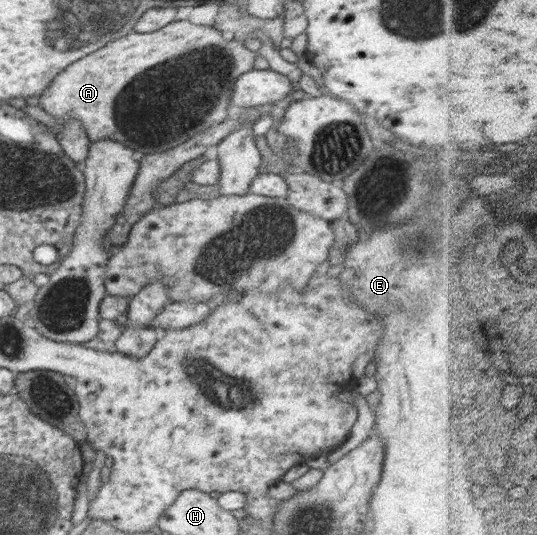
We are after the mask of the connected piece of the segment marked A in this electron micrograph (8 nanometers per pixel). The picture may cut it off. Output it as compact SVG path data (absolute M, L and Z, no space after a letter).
M178 20L157 29L152 32L131 32L123 37L116 37L107 42L101 49L94 51L83 58L83 61L77 61L71 65L71 69L65 69L53 78L51 87L48 87L39 97L41 107L47 115L53 117L55 121L66 123L67 120L79 120L83 129L91 142L104 140L109 138L118 142L126 142L126 137L119 133L115 123L115 102L121 92L141 73L145 73L147 69L153 69L169 59L181 57L196 49L203 47L211 47L223 45L225 43L224 34L220 33L217 28L197 25L189 22L189 20Z

